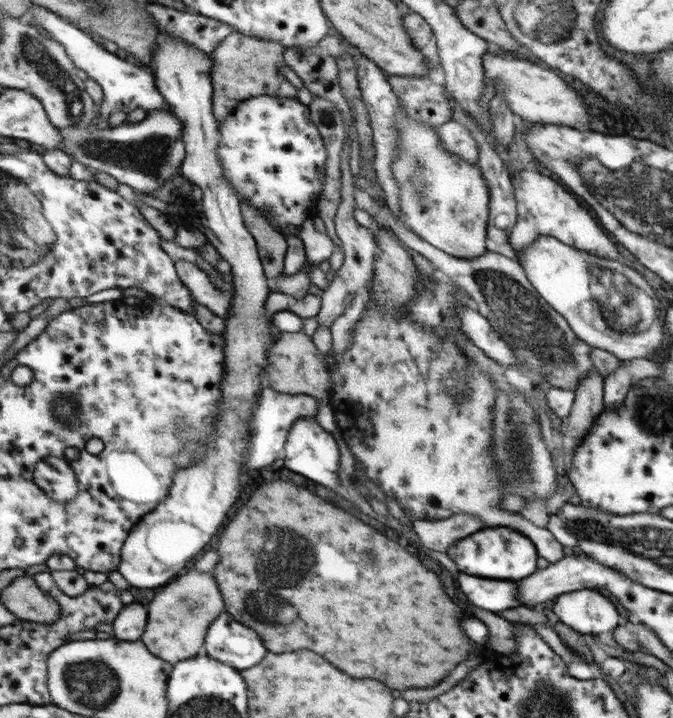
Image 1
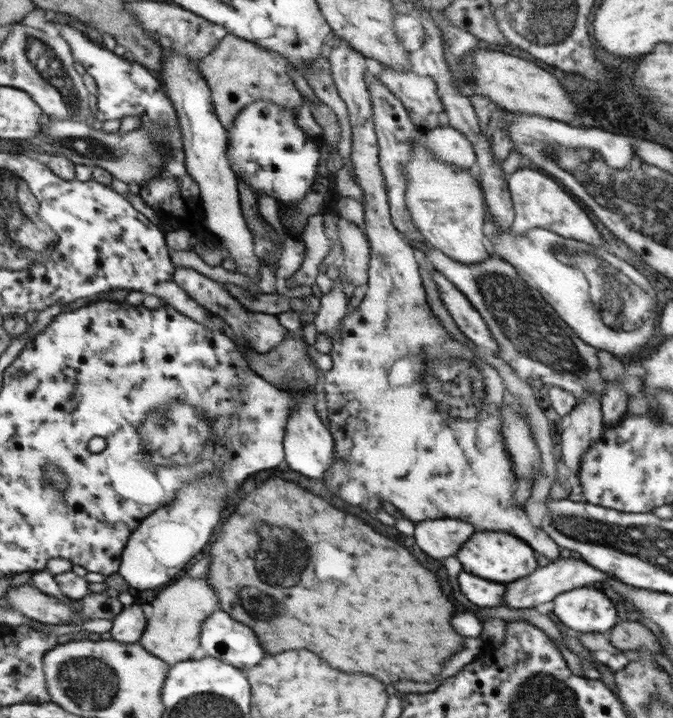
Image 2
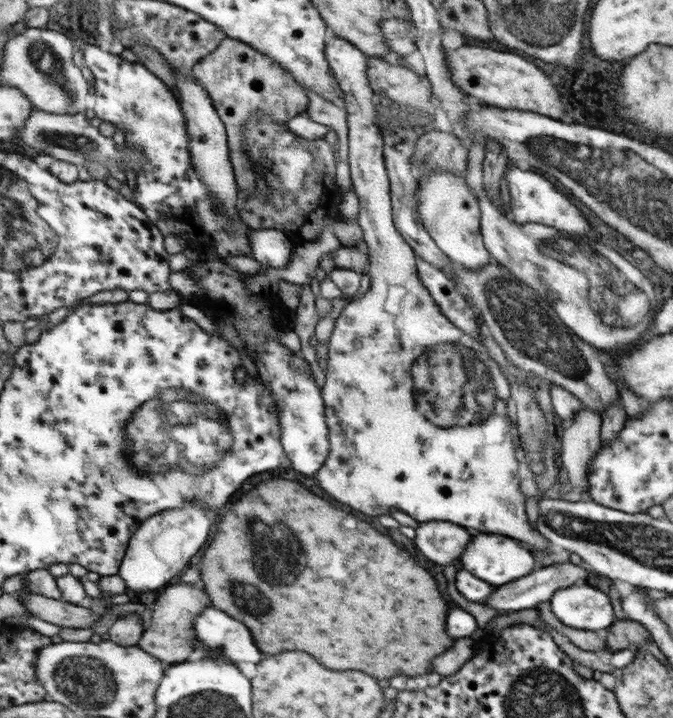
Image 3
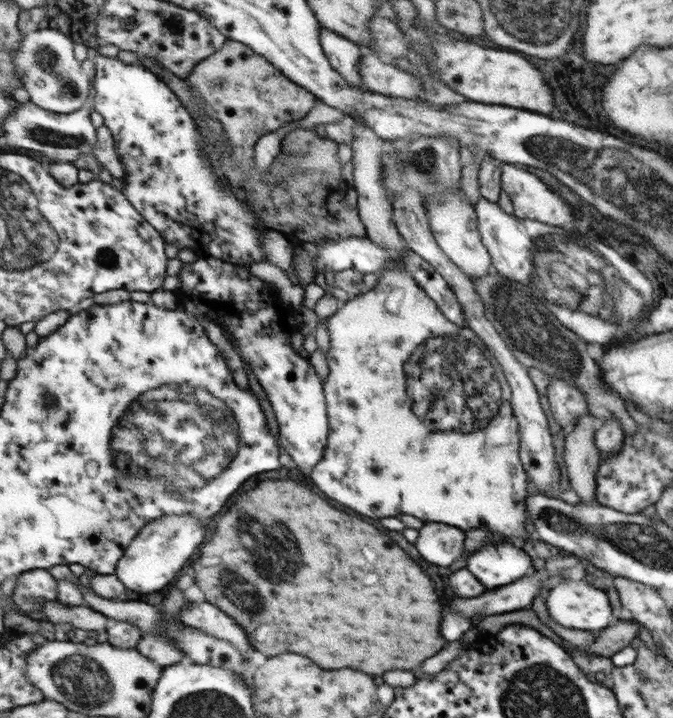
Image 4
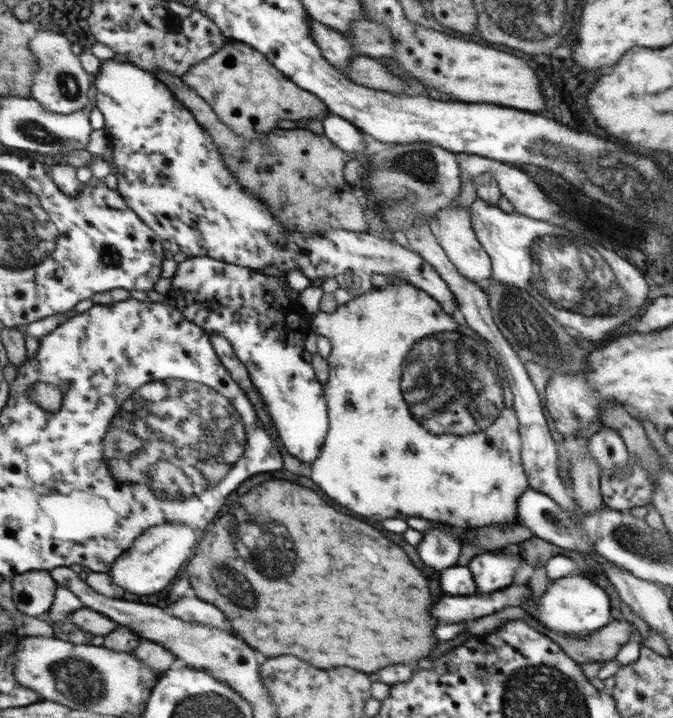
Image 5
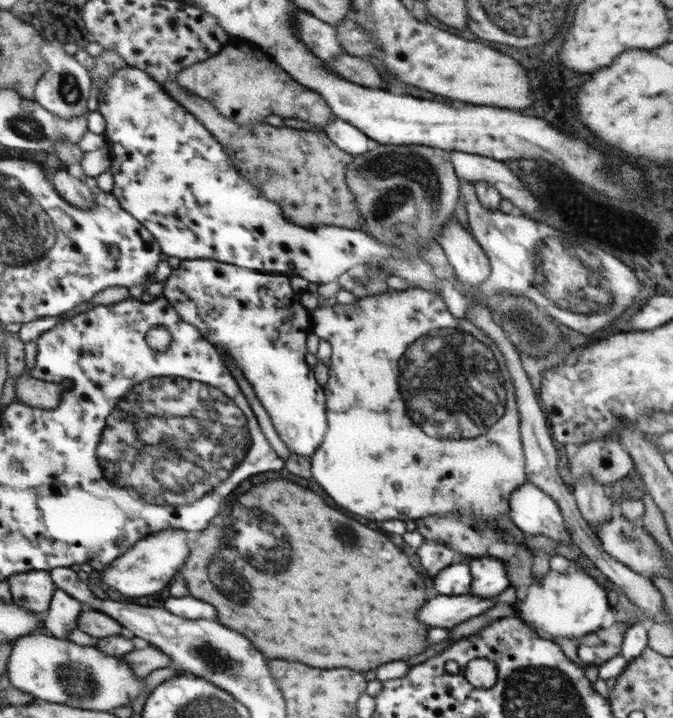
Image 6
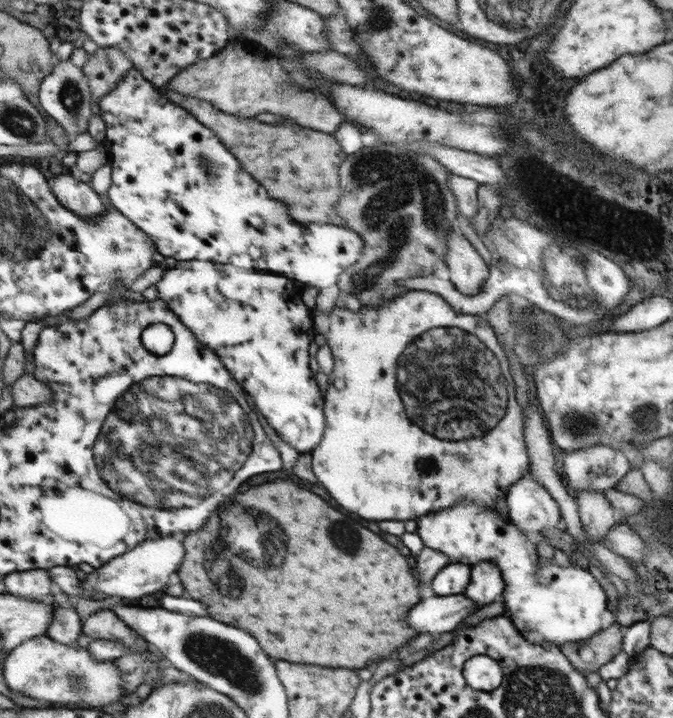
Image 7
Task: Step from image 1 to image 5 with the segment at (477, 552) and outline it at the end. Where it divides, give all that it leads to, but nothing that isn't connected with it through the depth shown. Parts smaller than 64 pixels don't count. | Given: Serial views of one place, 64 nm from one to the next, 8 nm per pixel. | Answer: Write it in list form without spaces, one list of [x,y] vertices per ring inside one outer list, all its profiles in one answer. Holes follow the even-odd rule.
[[[485,551],[470,558],[466,567],[472,574],[476,592],[481,595],[499,591],[513,582],[515,570],[519,566],[519,555],[508,555],[501,551]]]

